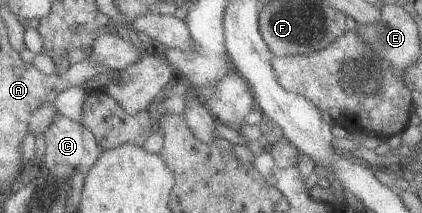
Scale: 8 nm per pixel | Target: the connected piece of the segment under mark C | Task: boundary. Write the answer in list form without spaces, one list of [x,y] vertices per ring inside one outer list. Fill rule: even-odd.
[[[61,114],[55,117],[42,137],[46,151],[40,161],[54,176],[72,177],[78,170],[86,174],[100,155],[94,135],[80,122]]]

